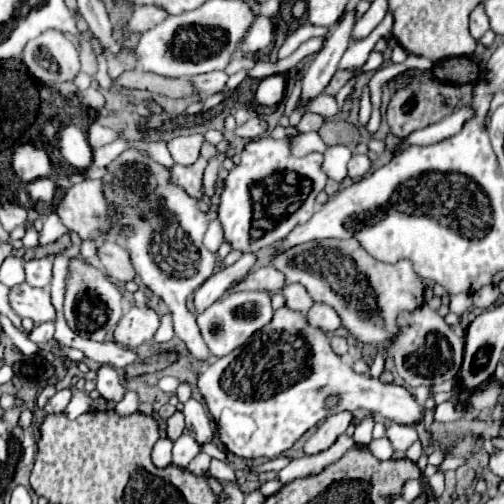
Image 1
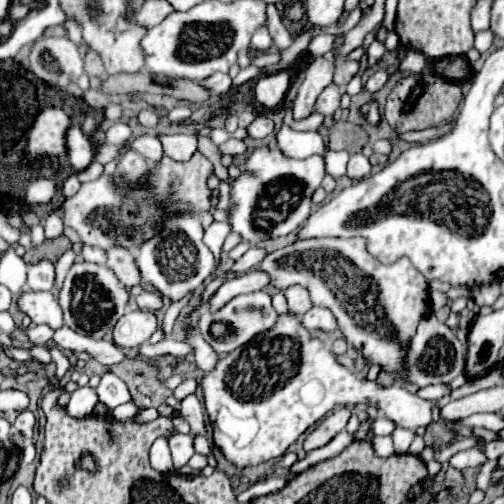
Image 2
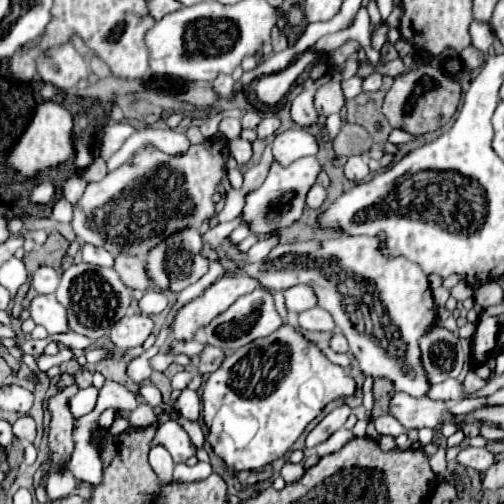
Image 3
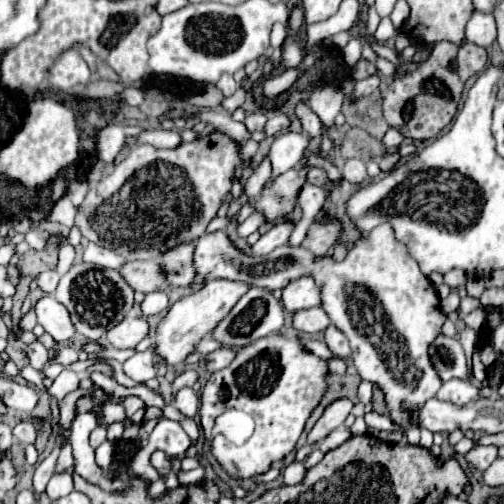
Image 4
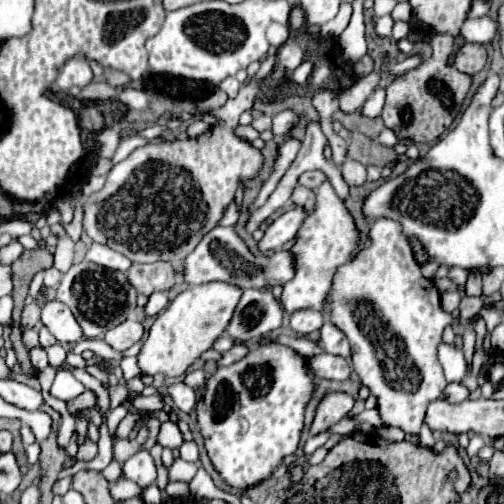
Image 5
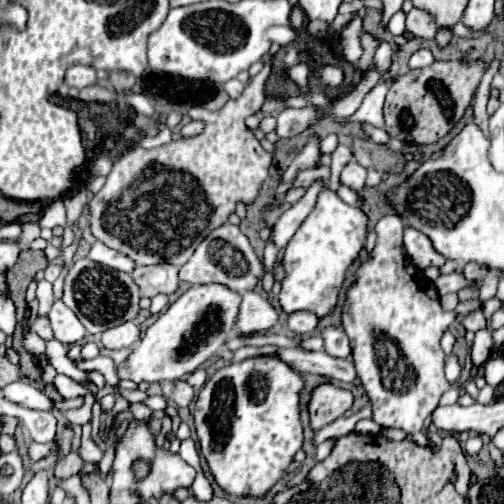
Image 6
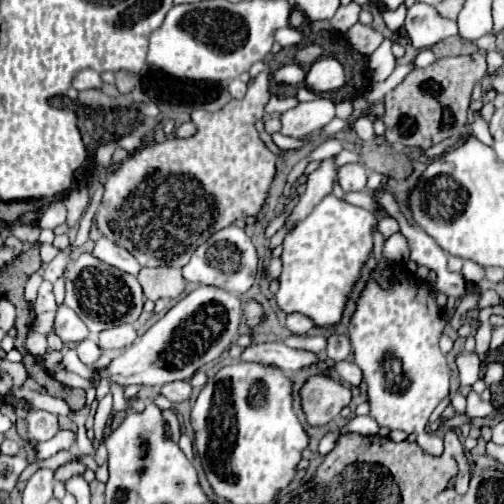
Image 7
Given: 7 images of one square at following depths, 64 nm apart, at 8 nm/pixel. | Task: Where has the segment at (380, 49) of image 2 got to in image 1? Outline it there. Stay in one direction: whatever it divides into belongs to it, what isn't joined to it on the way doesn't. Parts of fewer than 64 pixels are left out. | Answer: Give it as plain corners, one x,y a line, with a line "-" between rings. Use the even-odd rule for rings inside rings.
372,52
370,54
370,58
368,58
368,62
362,66
362,68
358,68
358,70
354,70
354,76
358,76
358,74
364,74
364,72
374,72
374,70
378,70
380,66
382,66
382,54
380,52

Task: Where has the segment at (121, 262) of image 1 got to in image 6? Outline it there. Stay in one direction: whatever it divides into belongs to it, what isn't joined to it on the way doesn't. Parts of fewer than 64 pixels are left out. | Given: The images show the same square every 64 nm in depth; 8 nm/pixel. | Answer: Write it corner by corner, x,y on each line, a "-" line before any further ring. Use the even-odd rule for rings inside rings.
154,264
154,266
136,266
132,272
134,282
140,286
142,296
156,296
156,294
172,294
180,286
178,268
172,264

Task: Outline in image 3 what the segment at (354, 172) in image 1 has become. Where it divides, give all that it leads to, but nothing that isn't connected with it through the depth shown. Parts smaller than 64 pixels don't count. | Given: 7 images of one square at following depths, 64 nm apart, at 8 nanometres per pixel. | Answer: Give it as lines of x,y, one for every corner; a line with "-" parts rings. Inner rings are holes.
350,156
346,166
344,166
344,174
348,180
352,182
362,182
370,176
370,168
364,156

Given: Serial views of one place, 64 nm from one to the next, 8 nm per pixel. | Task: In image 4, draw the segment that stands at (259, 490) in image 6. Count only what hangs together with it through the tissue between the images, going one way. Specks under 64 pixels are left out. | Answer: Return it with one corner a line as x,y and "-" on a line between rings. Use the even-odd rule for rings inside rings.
284,334
240,348
226,368
208,378
200,396
202,432
220,466
234,478
252,478
292,452
306,420
330,388
330,376
326,360

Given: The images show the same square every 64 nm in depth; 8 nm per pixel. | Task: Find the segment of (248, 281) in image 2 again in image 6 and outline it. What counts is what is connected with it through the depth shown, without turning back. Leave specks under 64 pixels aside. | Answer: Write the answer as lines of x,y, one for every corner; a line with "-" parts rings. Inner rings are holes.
222,284
188,288
170,308
146,330
134,352
118,366
118,376
134,382
180,380
218,352
226,342
240,306
240,294

